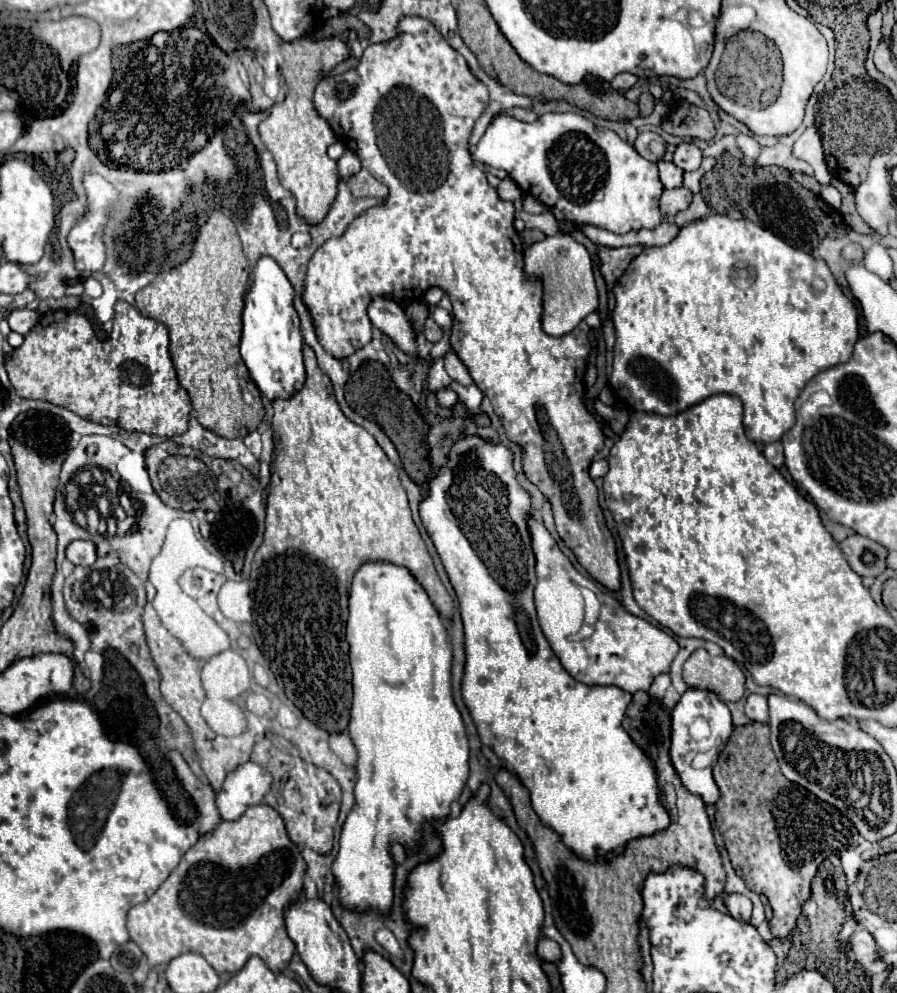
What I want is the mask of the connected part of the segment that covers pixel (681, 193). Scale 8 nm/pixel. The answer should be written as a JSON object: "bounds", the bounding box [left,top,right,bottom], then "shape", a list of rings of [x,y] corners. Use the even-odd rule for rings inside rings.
{"bounds":[660,188,692,216],"shape":[[[674,188],[664,190],[660,198],[660,212],[662,216],[676,216],[678,212],[686,210],[692,202],[692,192],[688,188]]]}

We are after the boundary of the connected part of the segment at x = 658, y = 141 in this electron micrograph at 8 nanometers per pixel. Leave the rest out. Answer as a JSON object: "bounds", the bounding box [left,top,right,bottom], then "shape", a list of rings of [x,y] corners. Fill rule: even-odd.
{"bounds":[634,132,666,160],"shape":[[[640,132],[634,142],[634,148],[646,160],[662,160],[666,152],[666,142],[656,132]]]}

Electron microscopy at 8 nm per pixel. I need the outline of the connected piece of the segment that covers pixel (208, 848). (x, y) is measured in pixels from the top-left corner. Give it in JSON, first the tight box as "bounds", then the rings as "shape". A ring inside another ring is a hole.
{"bounds":[126,804,306,976],"shape":[[[256,804],[250,806],[240,820],[220,822],[212,832],[202,834],[162,886],[146,902],[128,910],[126,928],[130,938],[146,954],[150,966],[168,964],[184,952],[198,952],[218,974],[232,973],[234,976],[250,956],[260,956],[272,972],[280,972],[294,954],[294,942],[284,924],[284,910],[300,898],[304,874],[306,862],[296,844],[288,838],[282,816],[268,804]]]}

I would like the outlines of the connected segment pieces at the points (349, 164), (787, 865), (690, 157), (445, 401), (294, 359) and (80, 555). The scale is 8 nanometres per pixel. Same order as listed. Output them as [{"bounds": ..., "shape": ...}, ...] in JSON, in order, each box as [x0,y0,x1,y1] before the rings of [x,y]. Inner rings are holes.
[{"bounds":[338,150,362,180],"shape":[[[346,150],[346,154],[338,160],[338,174],[342,180],[350,180],[354,174],[358,174],[362,168],[358,156],[352,150]]]},{"bounds":[714,722,854,938],"shape":[[[760,722],[734,728],[714,766],[714,780],[722,794],[716,804],[714,820],[736,874],[746,880],[750,890],[770,900],[774,910],[770,928],[776,938],[786,938],[796,926],[802,902],[810,896],[810,882],[818,866],[832,852],[838,852],[844,840],[852,840],[854,834],[850,828],[854,828],[854,824],[834,806],[828,806],[782,776],[768,734],[770,728]],[[780,842],[788,842],[788,858],[782,856]]]},{"bounds":[674,142,702,172],"shape":[[[682,142],[674,152],[674,164],[684,172],[694,172],[700,168],[702,150],[694,142]]]},{"bounds":[436,388,457,408],"shape":[[[444,388],[436,392],[436,398],[438,398],[438,404],[442,408],[452,408],[457,402],[457,394],[449,388]]]},{"bounds":[240,256,306,402],"shape":[[[268,256],[256,262],[252,272],[250,290],[246,292],[246,306],[244,306],[244,328],[240,340],[240,354],[248,368],[250,380],[258,386],[262,396],[270,402],[282,398],[288,400],[306,382],[304,360],[302,360],[302,334],[300,334],[300,320],[292,306],[292,284],[282,272],[282,268]]]},{"bounds":[66,540,96,566],"shape":[[[76,540],[66,548],[66,558],[78,566],[92,566],[96,562],[96,546],[90,540]]]}]

